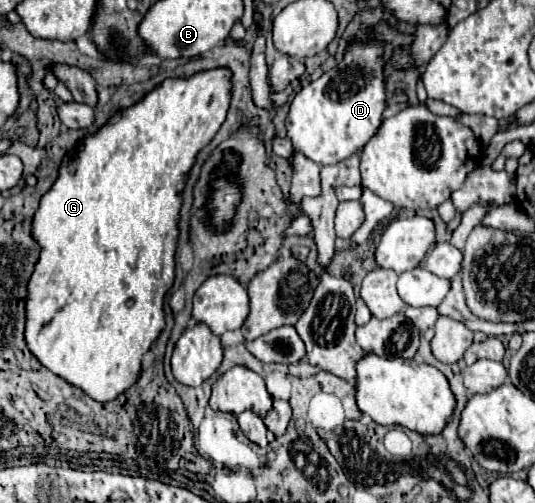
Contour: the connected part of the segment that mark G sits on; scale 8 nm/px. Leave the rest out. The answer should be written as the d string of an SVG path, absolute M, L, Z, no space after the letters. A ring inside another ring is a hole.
M215 68L201 74L193 74L193 78L185 80L165 80L159 88L149 92L141 102L135 106L115 114L95 136L85 138L77 152L69 158L65 158L57 182L51 186L51 190L41 198L39 210L33 218L33 238L41 244L41 258L35 266L35 272L29 280L29 298L27 298L27 326L25 326L25 340L29 350L37 356L37 360L55 372L57 376L65 378L69 384L85 390L93 400L109 402L117 398L117 394L125 392L129 386L133 386L141 374L141 356L151 348L151 344L157 340L159 332L165 328L165 294L171 290L175 280L175 250L179 242L179 212L181 212L181 192L185 188L185 180L189 170L195 164L195 156L199 150L203 150L217 130L221 128L229 100L231 100L231 72L227 68Z

